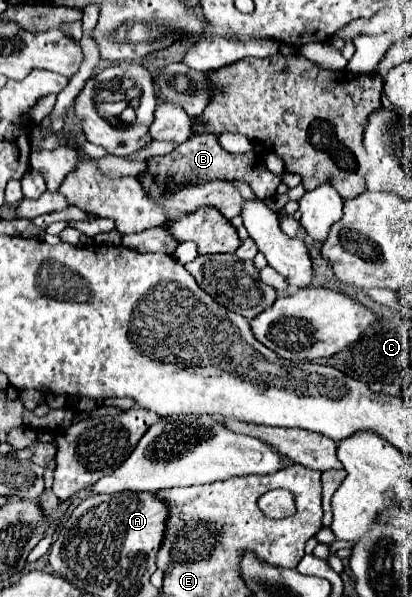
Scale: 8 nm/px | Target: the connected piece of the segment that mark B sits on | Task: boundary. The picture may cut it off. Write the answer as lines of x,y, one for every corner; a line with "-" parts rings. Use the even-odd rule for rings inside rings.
196,134
192,140
178,144
170,154
148,158
146,170
136,178
150,198
160,196
160,192
166,192
168,188
188,188
212,180
238,180
248,184
258,198
268,198
276,194
280,184
280,176
266,170
264,160
258,154
230,154
220,146
216,134

